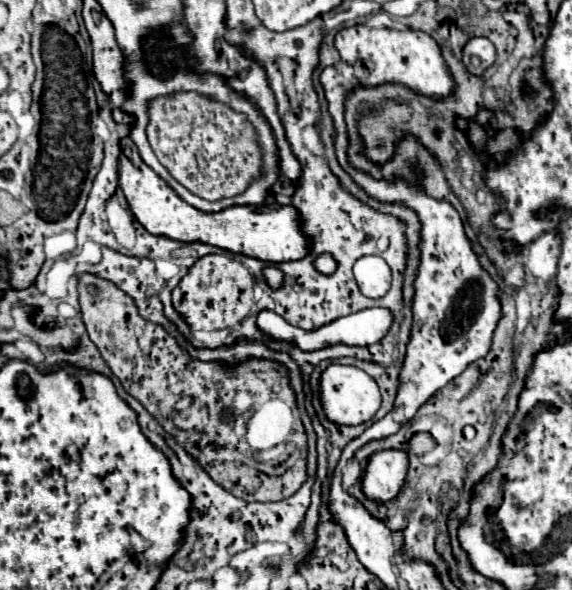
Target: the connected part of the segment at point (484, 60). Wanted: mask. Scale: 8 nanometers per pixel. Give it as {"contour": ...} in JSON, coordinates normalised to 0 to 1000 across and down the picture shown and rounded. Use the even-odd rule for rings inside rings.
{"contour":[[[825,63],[808,80],[808,110],[825,127],[839,129],[855,115],[864,103],[860,97],[867,97],[867,86],[864,86],[864,76],[857,73],[857,66],[850,66],[850,63]]]}

